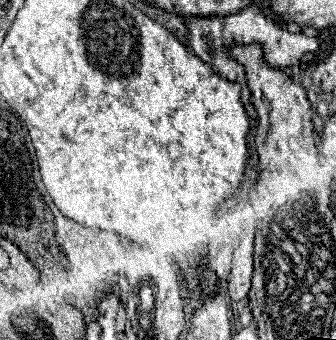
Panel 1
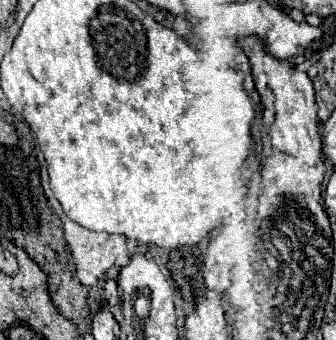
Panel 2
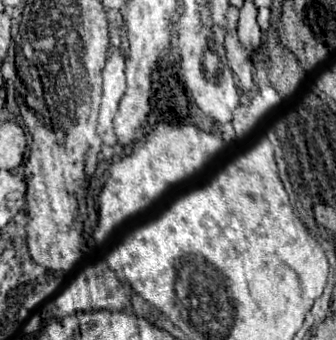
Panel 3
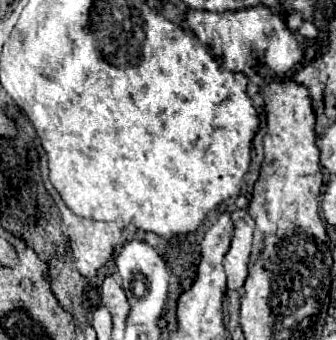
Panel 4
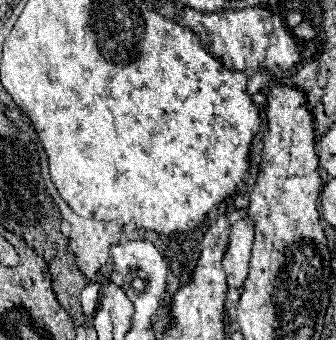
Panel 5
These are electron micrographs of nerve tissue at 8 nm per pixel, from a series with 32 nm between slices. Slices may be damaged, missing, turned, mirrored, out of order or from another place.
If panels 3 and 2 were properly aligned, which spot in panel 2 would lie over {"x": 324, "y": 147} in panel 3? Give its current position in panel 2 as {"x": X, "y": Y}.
{"x": 2, "y": 194}

